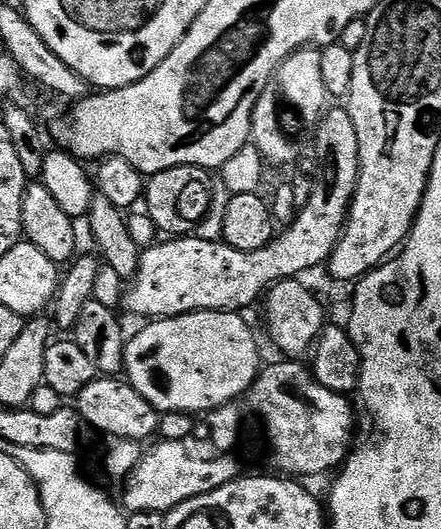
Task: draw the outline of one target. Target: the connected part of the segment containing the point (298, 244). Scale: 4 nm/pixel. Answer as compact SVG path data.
M334 105L329 108L323 114L322 120L318 123L318 130L314 132L312 136L312 151L314 147L314 155L316 158L318 158L318 175L316 174L316 178L314 179L314 188L312 189L312 197L308 197L308 205L304 205L300 210L295 214L293 223L289 224L285 228L286 231L283 233L275 234L274 238L270 240L270 243L268 245L264 245L264 249L256 249L255 251L241 251L240 249L232 249L228 246L228 244L225 241L217 241L218 243L213 243L210 239L194 239L195 237L174 237L171 238L169 241L162 241L166 243L158 243L155 245L155 247L145 248L145 250L142 251L142 256L140 257L140 265L138 266L138 273L134 276L133 279L129 280L128 286L126 288L126 293L124 296L124 307L125 310L130 310L132 314L139 315L140 318L142 318L142 321L153 321L155 319L174 319L178 315L187 315L188 313L192 313L193 311L232 311L235 313L242 313L245 312L245 307L250 307L253 305L254 302L257 304L259 300L263 298L264 292L269 288L270 284L272 283L279 283L282 279L296 279L302 276L305 276L305 271L310 271L313 269L313 267L318 267L321 265L329 264L330 262L330 255L333 253L333 251L336 249L336 245L338 244L338 238L341 237L342 231L344 228L346 228L346 217L350 213L350 203L354 200L354 190L356 189L356 185L358 184L358 166L360 165L360 145L356 141L356 125L352 125L352 117L350 116L349 110L345 106L342 105Z

